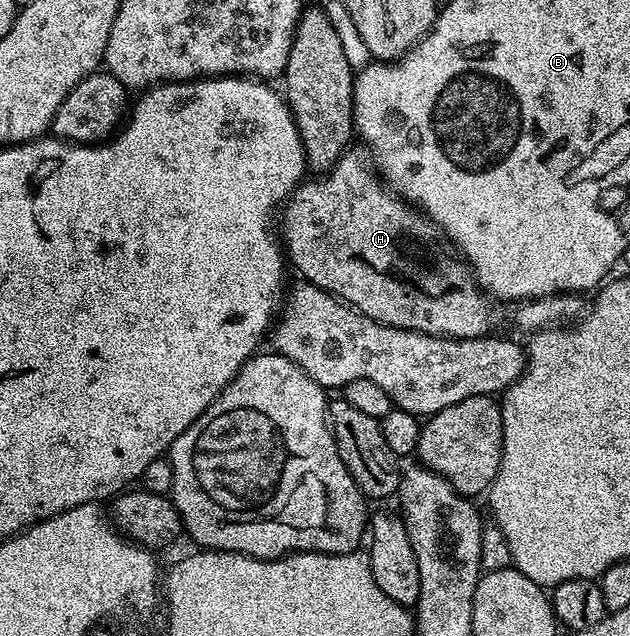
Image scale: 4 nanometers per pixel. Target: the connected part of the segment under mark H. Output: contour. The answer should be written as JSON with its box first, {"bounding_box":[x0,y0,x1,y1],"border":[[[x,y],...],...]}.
{"bounding_box":[278,149,497,338],"border":[[[349,149],[321,182],[304,180],[292,191],[278,218],[278,234],[287,261],[300,269],[303,281],[312,282],[375,322],[439,338],[491,335],[497,309],[493,299],[477,286],[471,269],[447,245],[439,246],[439,226],[395,193],[374,169],[369,155],[364,154]]]}

